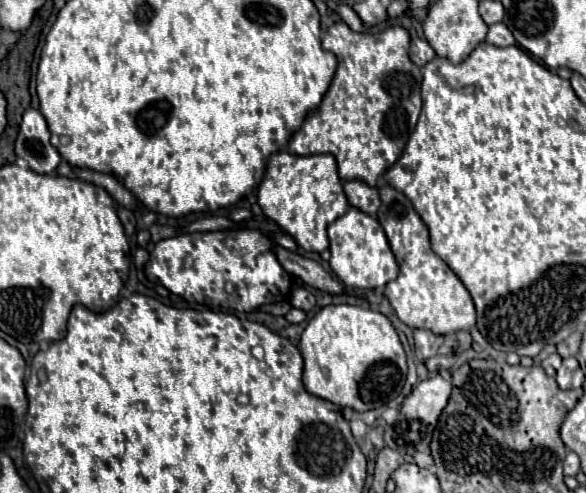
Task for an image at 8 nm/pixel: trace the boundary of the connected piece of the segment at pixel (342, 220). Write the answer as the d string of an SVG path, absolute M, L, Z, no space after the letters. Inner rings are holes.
M350 207L342 217L338 217L334 223L328 225L328 237L332 253L330 267L346 287L374 289L384 287L388 281L398 277L398 263L386 241L384 229L380 227L376 217L356 207Z

